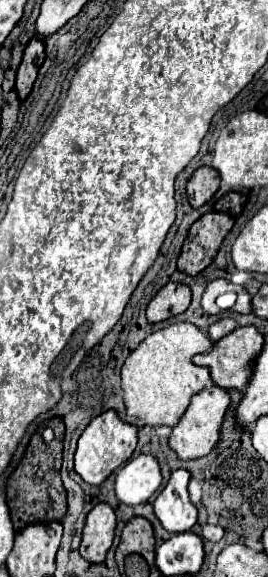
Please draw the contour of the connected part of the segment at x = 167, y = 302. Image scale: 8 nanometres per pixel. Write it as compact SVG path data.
M167 282L149 302L147 306L147 320L151 324L163 322L171 316L177 316L187 310L191 304L191 290L179 282Z

